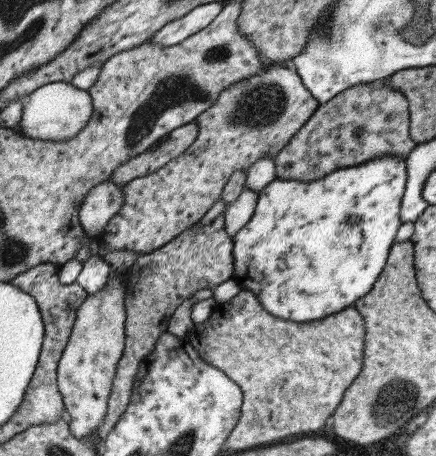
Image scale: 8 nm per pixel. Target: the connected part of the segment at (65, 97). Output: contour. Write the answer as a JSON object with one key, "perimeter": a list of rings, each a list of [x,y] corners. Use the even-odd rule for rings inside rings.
{"perimeter":[[[66,82],[44,84],[24,98],[19,134],[50,141],[70,139],[86,127],[86,123],[92,118],[92,107],[89,91],[80,90]]]}

